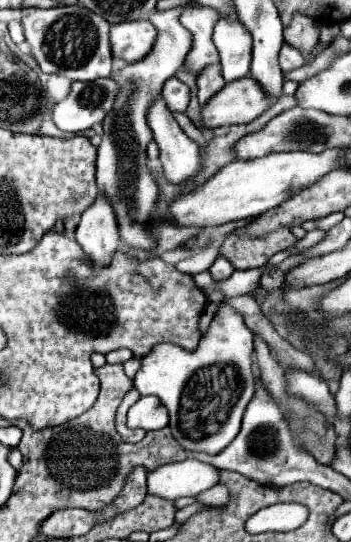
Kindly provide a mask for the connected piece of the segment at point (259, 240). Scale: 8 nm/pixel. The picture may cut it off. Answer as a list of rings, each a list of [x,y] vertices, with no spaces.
[[[277,229],[263,237],[239,237],[237,233],[227,235],[227,239],[221,245],[221,255],[227,257],[235,269],[255,269],[263,267],[271,255],[291,249],[297,243],[297,237],[289,229]]]

